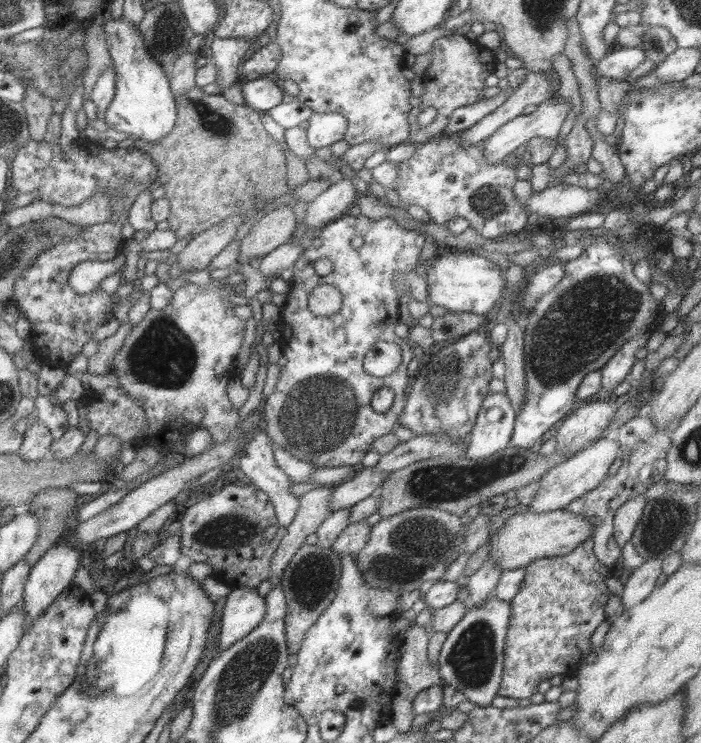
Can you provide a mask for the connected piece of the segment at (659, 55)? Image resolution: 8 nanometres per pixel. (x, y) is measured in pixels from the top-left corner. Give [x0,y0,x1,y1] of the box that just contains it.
[640,25,677,64]

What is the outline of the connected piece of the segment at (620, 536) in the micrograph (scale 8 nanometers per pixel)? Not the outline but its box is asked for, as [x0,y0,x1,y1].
[613,493,647,549]

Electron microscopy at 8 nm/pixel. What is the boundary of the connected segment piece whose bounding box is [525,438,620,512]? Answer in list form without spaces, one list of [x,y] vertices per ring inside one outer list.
[[[601,438],[589,444],[583,450],[571,454],[567,459],[549,467],[539,480],[539,489],[535,492],[535,499],[531,501],[525,510],[533,512],[554,511],[565,508],[568,502],[580,498],[589,490],[594,489],[606,477],[610,464],[619,457],[619,444],[617,440]]]

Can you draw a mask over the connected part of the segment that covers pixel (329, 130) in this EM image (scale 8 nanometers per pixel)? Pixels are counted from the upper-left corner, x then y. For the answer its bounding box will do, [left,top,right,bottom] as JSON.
[306,112,347,148]

